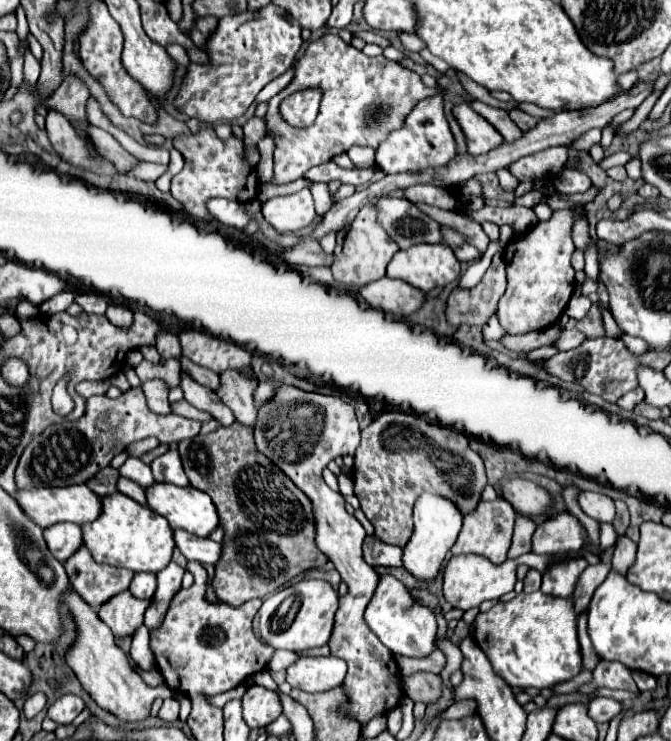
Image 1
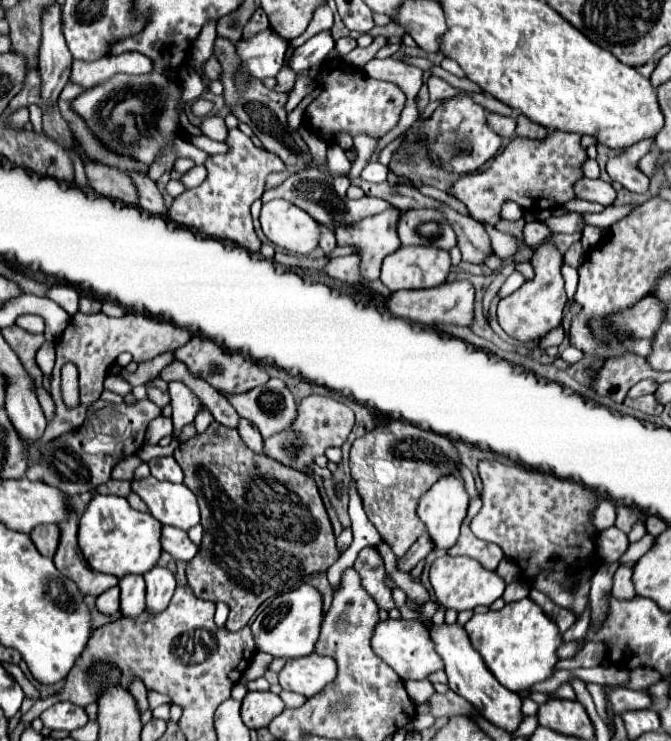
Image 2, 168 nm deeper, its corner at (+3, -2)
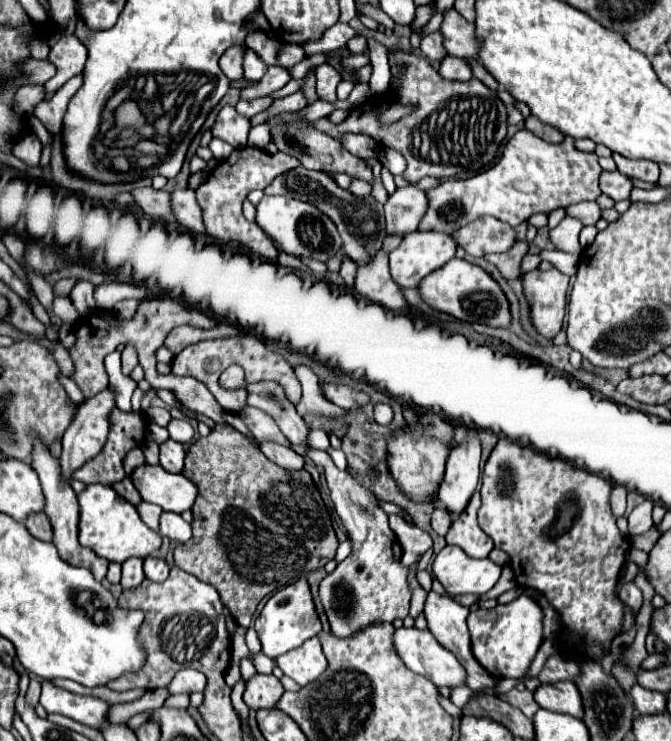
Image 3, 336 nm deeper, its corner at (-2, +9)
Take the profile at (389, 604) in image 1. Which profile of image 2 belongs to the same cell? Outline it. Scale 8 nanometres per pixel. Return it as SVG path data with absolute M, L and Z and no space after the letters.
M394 619L380 621L376 625L376 629L374 629L372 649L404 681L408 681L408 679L422 681L422 679L428 679L430 673L444 669L444 663L442 663L440 655L434 651L434 645L432 645L432 639L428 635L428 629L418 621L406 621L406 619L402 619L402 621L394 621Z

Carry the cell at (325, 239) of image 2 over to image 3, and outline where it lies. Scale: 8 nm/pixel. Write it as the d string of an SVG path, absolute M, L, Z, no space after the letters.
M343 256L343 262L341 262L341 268L339 268L339 274L341 274L341 278L345 280L345 284L353 290L353 276L355 276L355 270L357 270L357 264L351 260L351 258L347 258L347 256Z

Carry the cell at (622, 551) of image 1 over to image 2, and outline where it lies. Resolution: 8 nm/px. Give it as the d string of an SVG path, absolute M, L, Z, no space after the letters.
M620 567L614 575L614 587L612 587L612 595L616 595L616 599L622 601L630 601L636 597L636 591L632 587L632 569L630 567Z

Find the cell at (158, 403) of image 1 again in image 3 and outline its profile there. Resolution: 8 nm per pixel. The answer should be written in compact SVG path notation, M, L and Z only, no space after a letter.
M171 420L167 424L167 430L169 430L173 440L183 442L183 444L191 442L191 438L193 438L193 428L191 428L191 424L187 420Z

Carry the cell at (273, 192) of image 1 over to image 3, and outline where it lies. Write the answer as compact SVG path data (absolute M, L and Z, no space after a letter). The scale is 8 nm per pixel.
M297 166L281 176L277 176L269 188L265 188L265 194L283 194L301 202L309 202L317 208L321 208L321 212L325 212L337 226L341 238L343 238L343 252L345 256L353 258L357 264L361 264L361 260L369 260L369 254L377 252L381 248L381 242L385 238L385 222L373 222L373 214L381 216L383 214L383 204L377 202L371 194L367 196L355 196L349 190L341 188L335 178L327 172L321 170L309 170L305 166Z

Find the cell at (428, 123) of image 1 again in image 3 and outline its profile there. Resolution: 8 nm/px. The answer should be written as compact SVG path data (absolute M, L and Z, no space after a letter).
M447 56L441 62L439 74L445 80L459 80L459 82L467 82L473 76L471 74L471 68L467 66L467 62L463 62L461 58L455 58L455 56Z

